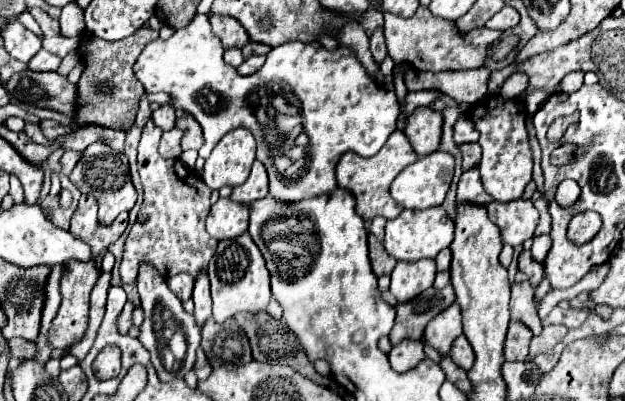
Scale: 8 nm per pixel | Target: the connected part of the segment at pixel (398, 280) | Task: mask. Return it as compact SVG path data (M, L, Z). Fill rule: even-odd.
M417 260L417 262L397 262L391 272L391 294L397 302L409 302L419 296L423 290L433 286L435 280L435 260Z

